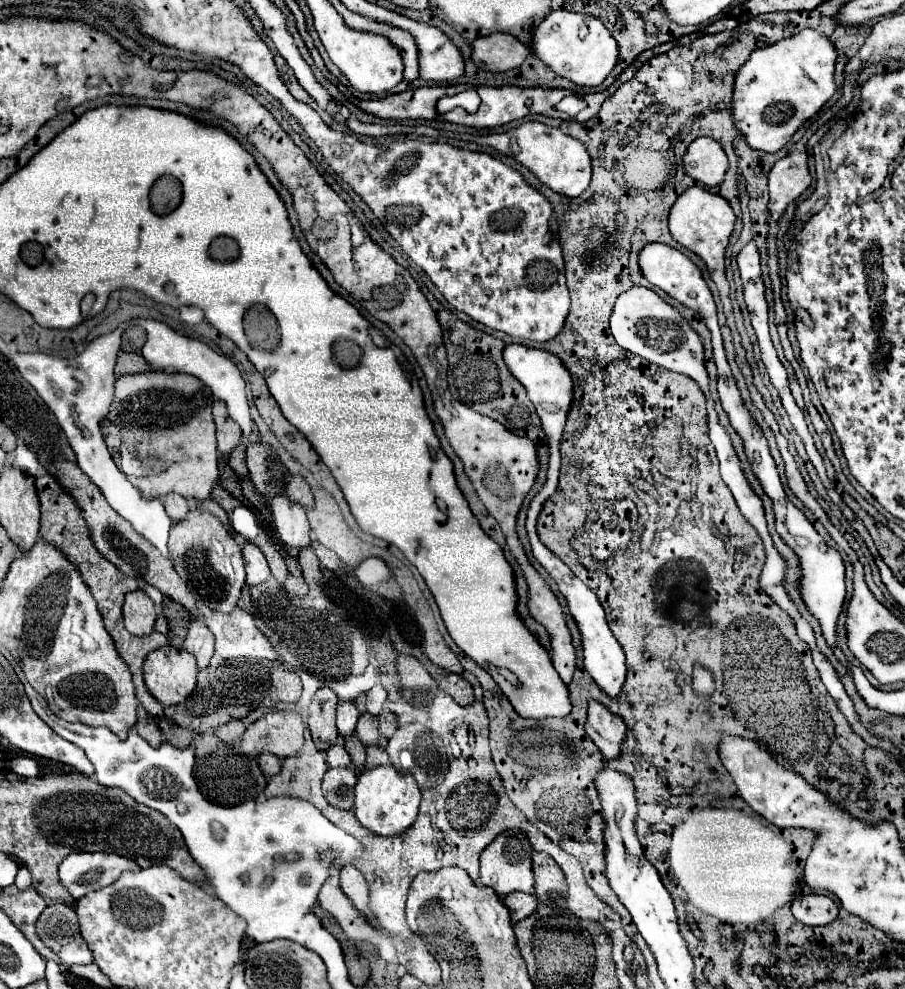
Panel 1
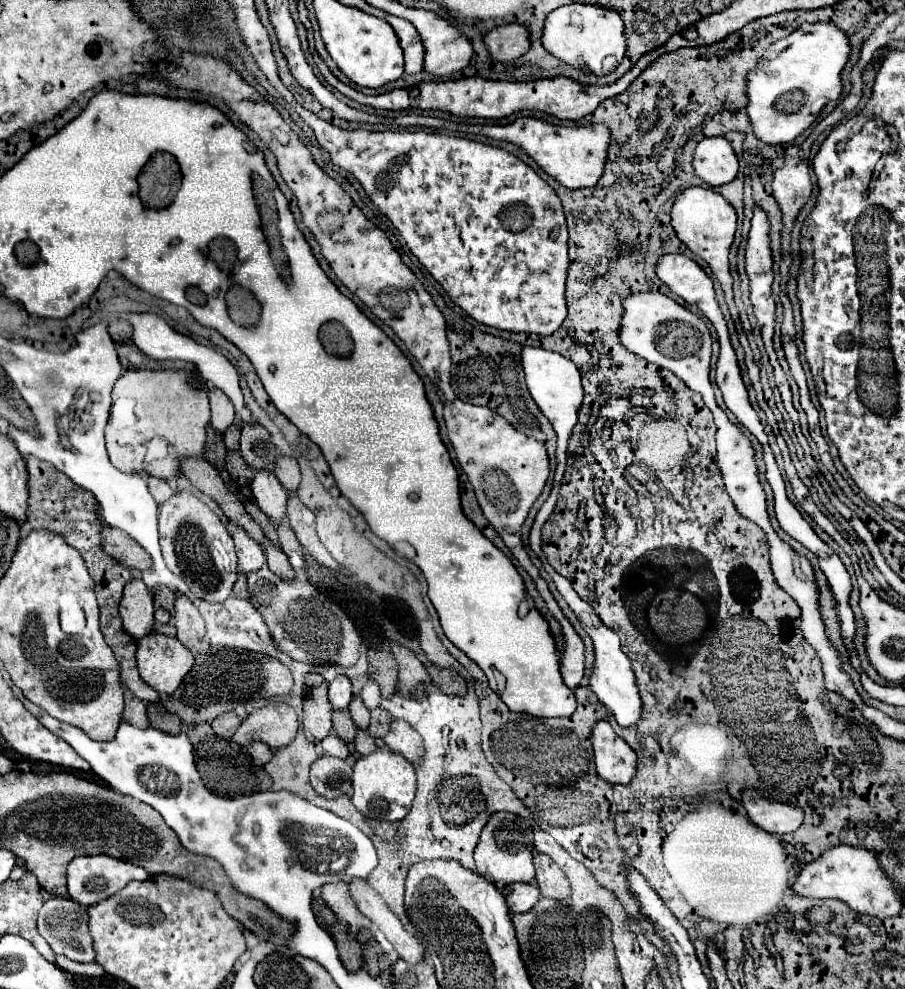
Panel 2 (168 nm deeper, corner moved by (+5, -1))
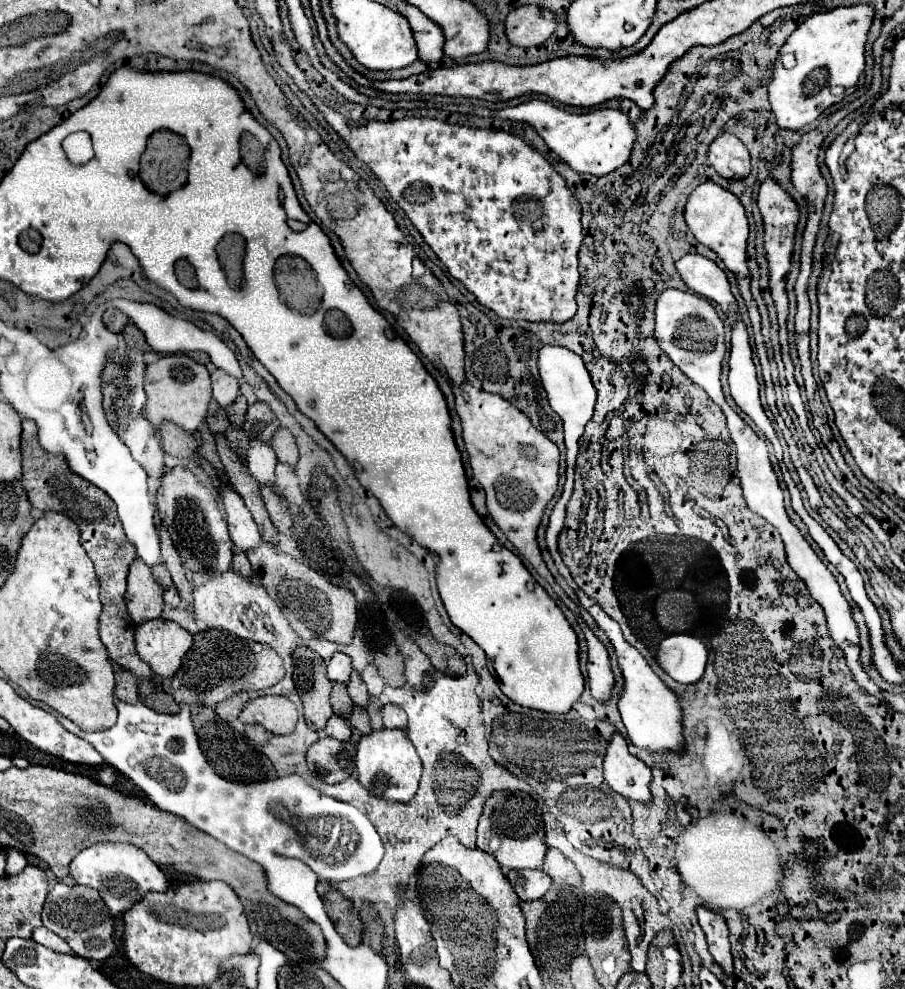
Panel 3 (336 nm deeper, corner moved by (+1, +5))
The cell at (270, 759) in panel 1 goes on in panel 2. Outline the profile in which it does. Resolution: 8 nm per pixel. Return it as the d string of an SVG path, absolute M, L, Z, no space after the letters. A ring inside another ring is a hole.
M251 742L251 744L247 746L247 752L249 752L249 754L253 756L253 760L259 762L259 764L269 762L269 758L273 756L271 748L269 748L267 744L263 744L263 742Z

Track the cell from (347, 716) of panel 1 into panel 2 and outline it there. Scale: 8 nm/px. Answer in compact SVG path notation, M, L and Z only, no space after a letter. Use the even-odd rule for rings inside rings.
M337 676L333 682L329 682L329 702L337 710L347 710L351 702L351 682L347 676Z

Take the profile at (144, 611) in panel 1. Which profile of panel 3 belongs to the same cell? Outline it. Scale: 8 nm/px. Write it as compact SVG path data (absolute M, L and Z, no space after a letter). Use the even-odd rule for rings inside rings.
M135 558L129 568L125 602L127 612L135 624L159 618L163 610L163 588L153 580L151 568L139 558Z

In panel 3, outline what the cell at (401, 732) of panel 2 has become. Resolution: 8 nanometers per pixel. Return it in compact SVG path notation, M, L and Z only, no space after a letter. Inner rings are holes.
M385 706L383 708L383 724L385 728L401 728L407 730L407 714L399 706Z

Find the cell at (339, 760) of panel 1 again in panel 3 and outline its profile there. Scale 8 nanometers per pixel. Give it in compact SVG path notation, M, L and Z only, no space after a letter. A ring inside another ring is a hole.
M333 716L333 718L327 722L327 726L325 726L325 734L327 734L329 738L347 742L347 740L351 738L351 728L349 728L349 724L347 724L345 718Z

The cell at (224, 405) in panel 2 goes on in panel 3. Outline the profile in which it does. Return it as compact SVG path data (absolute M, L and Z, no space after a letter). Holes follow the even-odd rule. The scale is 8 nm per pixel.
M215 370L211 374L211 380L213 380L213 398L221 408L229 408L239 396L239 382L233 380L233 376L229 376L223 370Z

